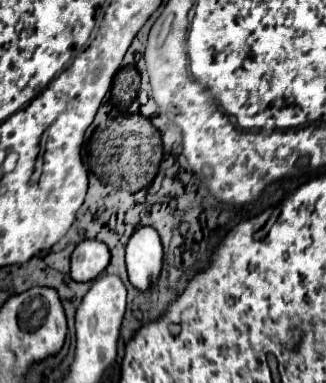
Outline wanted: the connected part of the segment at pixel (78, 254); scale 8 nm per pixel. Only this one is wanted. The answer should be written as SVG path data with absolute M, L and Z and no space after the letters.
M84 239L76 245L70 257L70 277L74 281L96 279L110 263L110 251L102 241Z

